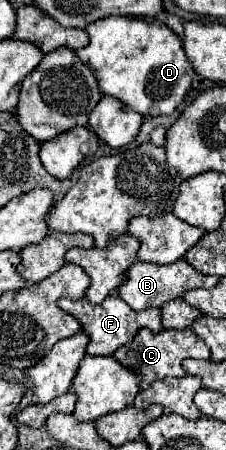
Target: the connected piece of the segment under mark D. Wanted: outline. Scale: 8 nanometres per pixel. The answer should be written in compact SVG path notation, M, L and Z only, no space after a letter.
M110 16L102 18L98 22L92 22L86 26L88 32L88 46L80 48L76 56L84 62L84 66L92 68L98 80L98 88L102 94L108 94L112 98L118 98L124 102L128 108L134 112L142 114L144 118L148 116L168 116L172 114L184 100L184 96L190 90L194 70L190 66L190 60L184 54L182 40L160 20L144 20L144 18L134 18L134 16Z

